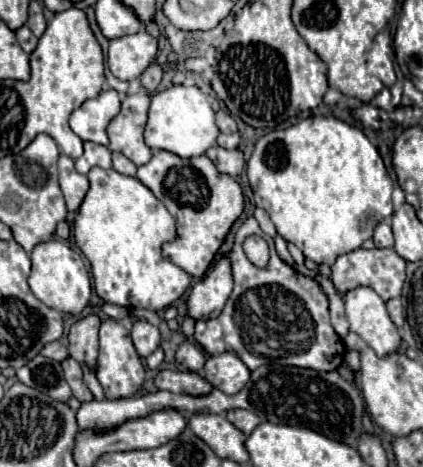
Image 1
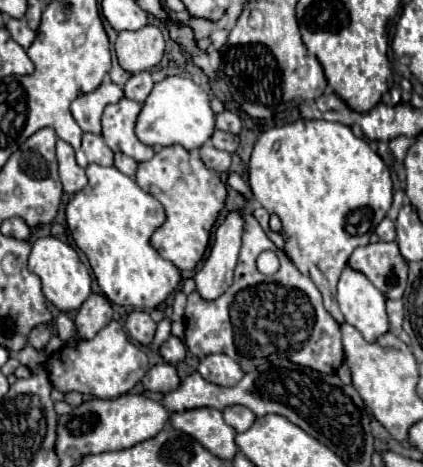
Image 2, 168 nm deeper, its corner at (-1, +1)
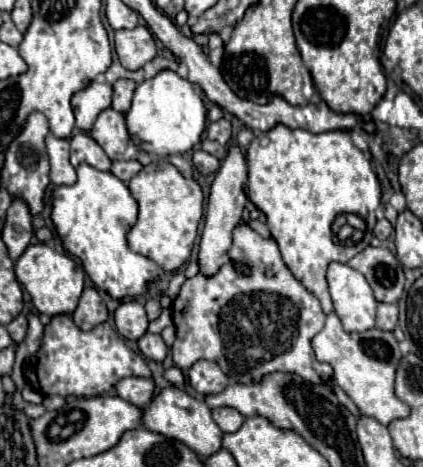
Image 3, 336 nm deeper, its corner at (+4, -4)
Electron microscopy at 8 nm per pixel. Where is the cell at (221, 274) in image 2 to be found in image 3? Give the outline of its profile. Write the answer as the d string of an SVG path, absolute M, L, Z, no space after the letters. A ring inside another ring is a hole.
M232 144L226 158L220 162L220 170L214 176L214 182L210 186L210 196L208 196L208 208L206 208L206 226L202 232L200 240L200 272L218 272L222 264L226 264L228 258L228 248L230 248L230 232L234 230L236 224L242 222L242 210L246 202L246 182L248 182L248 168L246 168L246 158L240 150L238 144Z

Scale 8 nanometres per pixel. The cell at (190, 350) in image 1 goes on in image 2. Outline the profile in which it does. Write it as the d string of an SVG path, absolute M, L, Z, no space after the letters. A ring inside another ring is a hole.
M171 335L167 339L167 343L163 343L163 347L161 347L161 357L167 363L173 363L173 365L179 363L179 361L183 361L185 355L187 355L187 347L185 347L185 343L179 337Z

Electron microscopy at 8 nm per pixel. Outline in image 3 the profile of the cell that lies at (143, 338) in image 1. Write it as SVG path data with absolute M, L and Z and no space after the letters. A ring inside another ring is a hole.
M136 300L122 302L114 312L114 322L116 322L120 335L128 340L138 340L148 330L146 310Z

